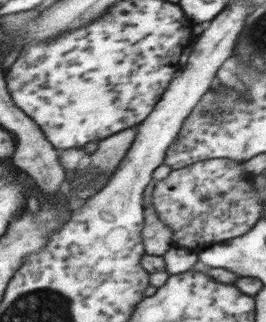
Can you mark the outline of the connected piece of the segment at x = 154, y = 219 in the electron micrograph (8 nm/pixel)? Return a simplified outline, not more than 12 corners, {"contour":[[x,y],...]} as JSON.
{"contour":[[152,203],[142,234],[147,255],[164,256],[173,248],[174,231]]}

